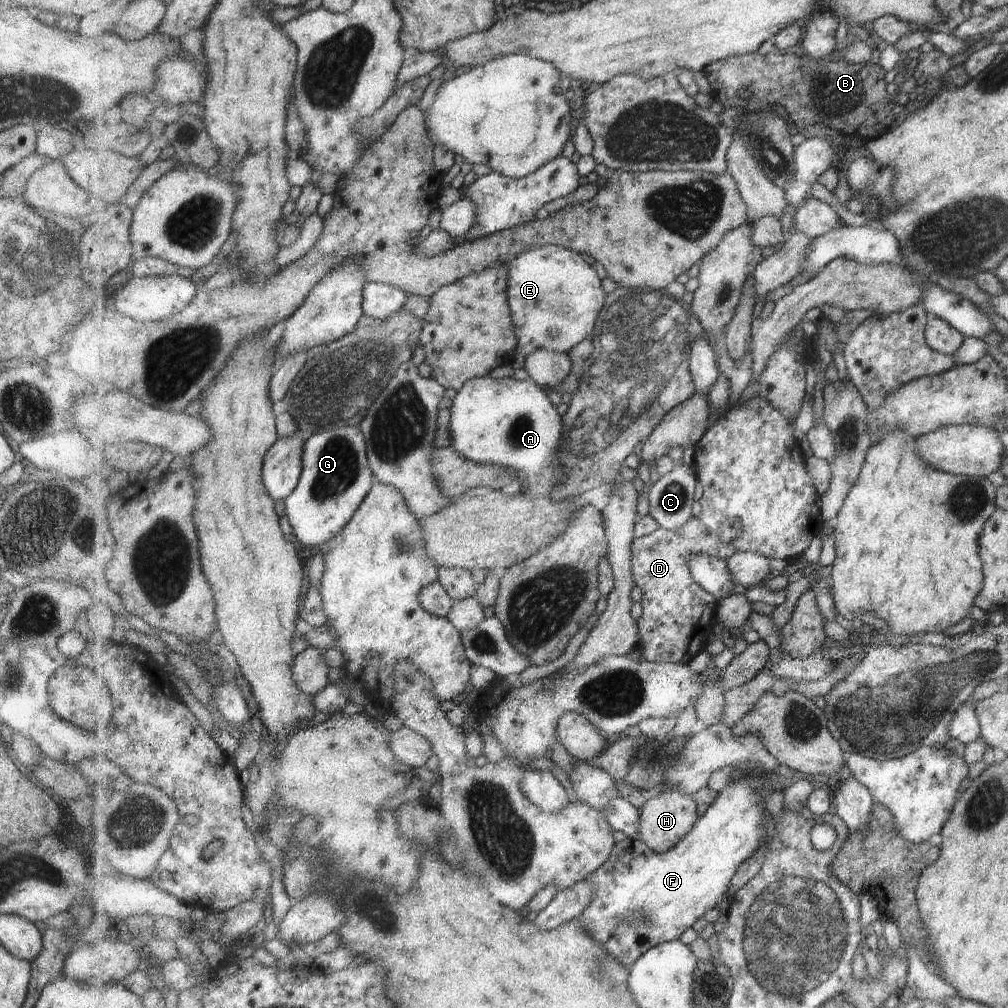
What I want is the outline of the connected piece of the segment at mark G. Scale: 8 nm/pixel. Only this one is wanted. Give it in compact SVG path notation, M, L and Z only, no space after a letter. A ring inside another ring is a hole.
M343 426L318 432L305 440L300 484L284 500L293 536L312 550L340 535L365 502L375 482L368 462L366 437L359 427Z

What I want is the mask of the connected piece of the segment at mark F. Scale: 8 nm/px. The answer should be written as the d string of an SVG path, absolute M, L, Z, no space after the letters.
M765 772L762 774L762 778L768 778L768 780L764 780L765 783L763 786L761 786L759 780L753 780L753 778L750 778L747 775L745 776L745 778L732 779L730 781L727 788L719 793L717 800L712 802L709 810L697 820L692 832L689 833L679 845L675 846L674 849L671 849L666 853L661 853L653 850L641 839L626 838L619 841L613 847L609 860L601 866L599 870L596 870L591 876L589 876L589 878L587 878L594 884L595 896L579 920L584 924L586 931L590 935L593 935L607 950L609 950L611 954L613 954L613 956L615 956L615 958L618 958L619 962L622 962L625 966L632 967L641 957L644 956L645 953L648 952L648 950L651 950L653 947L656 947L661 943L679 940L679 938L683 936L683 932L687 932L689 928L693 928L693 924L695 924L697 920L701 920L711 908L720 908L723 904L728 902L729 884L731 884L731 880L733 880L735 874L737 874L739 866L741 866L747 858L751 858L751 856L759 850L759 846L762 846L765 842L765 811L767 811L765 809L765 798L769 798L769 796L775 791L782 791L774 774Z

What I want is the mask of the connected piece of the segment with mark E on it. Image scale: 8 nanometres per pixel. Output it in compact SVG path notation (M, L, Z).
M555 245L529 249L510 262L508 274L508 304L521 356L540 349L571 353L591 337L607 296L595 268L581 254Z

